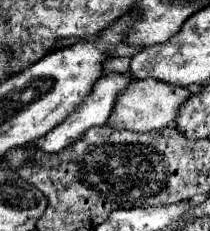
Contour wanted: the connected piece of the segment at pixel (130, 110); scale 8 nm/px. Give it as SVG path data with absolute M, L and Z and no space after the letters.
M136 80L124 90L118 100L116 108L108 120L108 124L116 130L134 130L134 132L152 132L152 130L162 130L174 124L176 114L180 106L192 96L192 92L186 86L174 86L168 82L160 80Z

